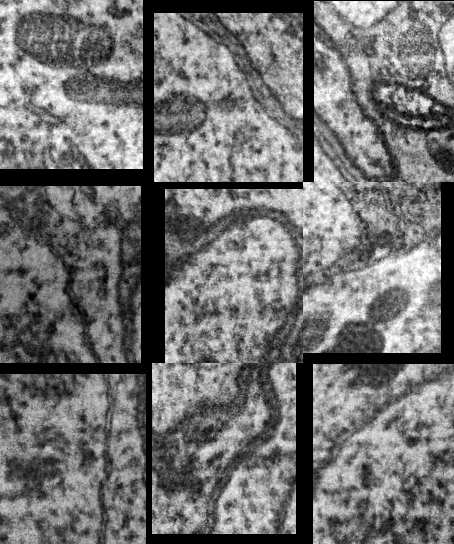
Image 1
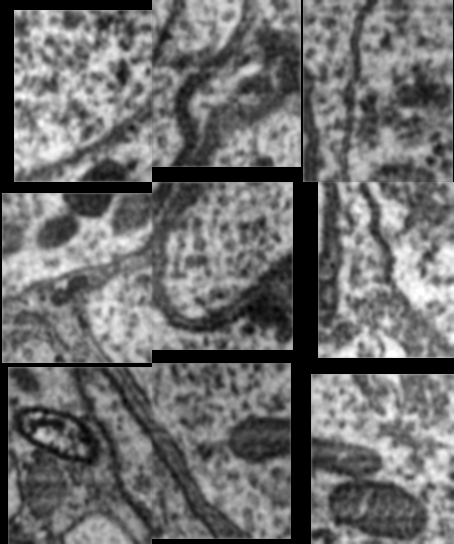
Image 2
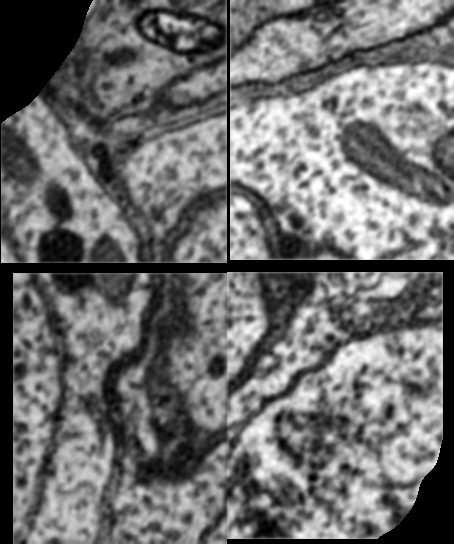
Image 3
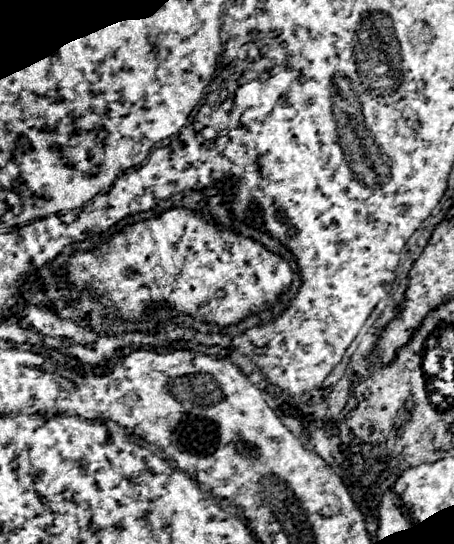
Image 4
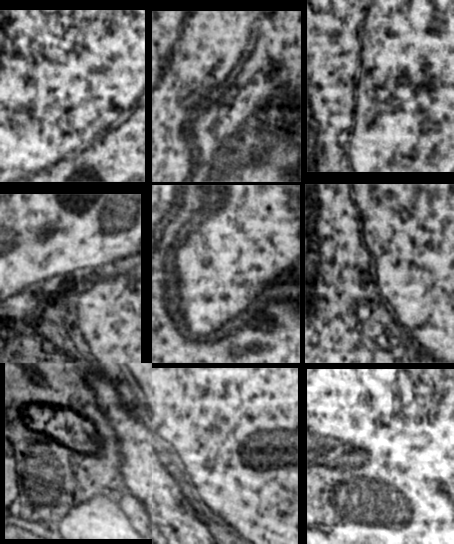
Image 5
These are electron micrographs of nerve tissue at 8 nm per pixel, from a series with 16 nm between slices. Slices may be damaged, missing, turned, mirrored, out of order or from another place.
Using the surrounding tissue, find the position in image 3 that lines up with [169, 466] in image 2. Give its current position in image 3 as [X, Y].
[310, 72]

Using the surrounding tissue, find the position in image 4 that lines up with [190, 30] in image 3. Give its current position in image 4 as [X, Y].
[445, 360]

